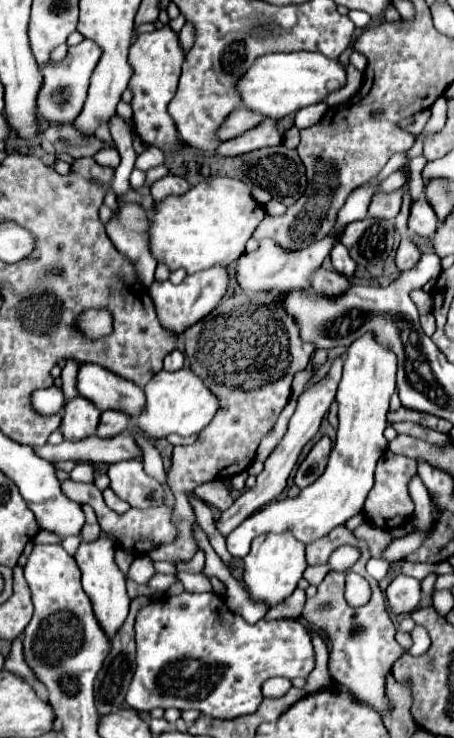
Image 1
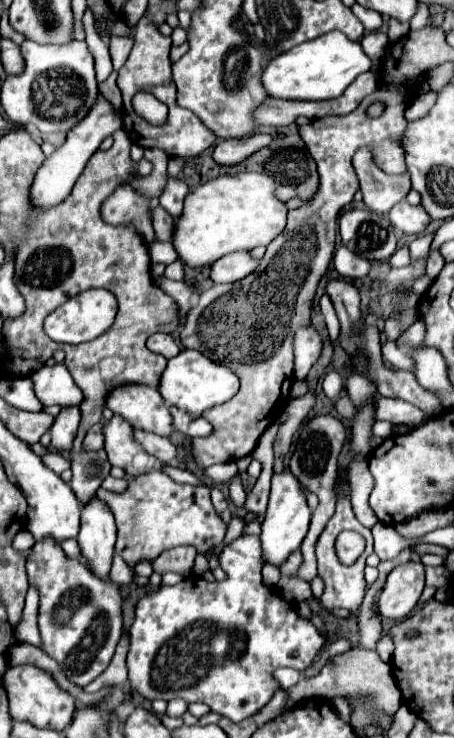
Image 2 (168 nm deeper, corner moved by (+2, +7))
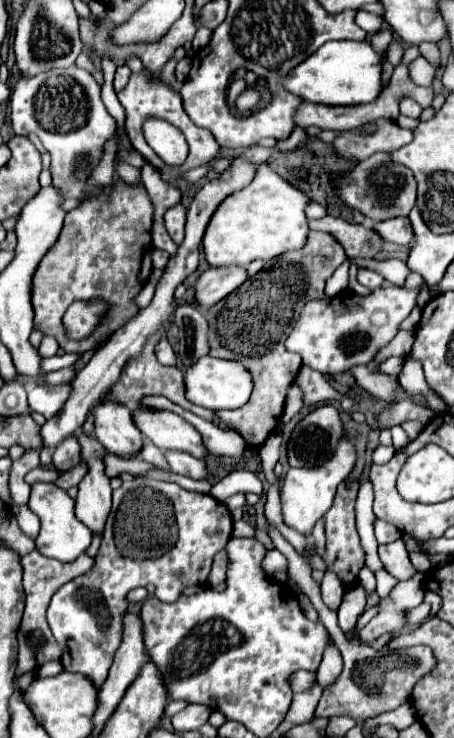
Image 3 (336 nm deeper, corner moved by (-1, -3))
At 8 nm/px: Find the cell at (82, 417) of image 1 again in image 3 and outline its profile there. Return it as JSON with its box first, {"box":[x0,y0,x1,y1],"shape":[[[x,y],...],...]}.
{"box":[53,436,81,472],"shape":[[[75,436],[63,440],[53,452],[53,466],[57,472],[67,472],[75,468],[79,462],[81,462],[81,450]]]}

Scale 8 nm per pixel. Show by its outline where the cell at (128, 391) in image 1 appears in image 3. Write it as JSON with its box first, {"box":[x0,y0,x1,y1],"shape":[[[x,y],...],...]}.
{"box":[133,408,209,460],"shape":[[[137,408],[133,412],[133,418],[135,426],[161,450],[181,450],[199,460],[207,458],[209,452],[203,446],[201,434],[181,416],[169,410]]]}

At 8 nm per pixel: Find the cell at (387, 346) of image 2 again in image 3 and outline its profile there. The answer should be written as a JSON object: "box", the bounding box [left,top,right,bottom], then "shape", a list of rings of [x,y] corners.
{"box":[285,286,417,374],"shape":[[[383,286],[369,296],[357,296],[351,290],[343,290],[333,298],[315,298],[303,306],[285,346],[289,352],[301,354],[303,364],[321,374],[341,374],[359,364],[367,366],[373,362],[379,348],[387,346],[399,332],[399,324],[415,308],[417,294],[417,290]]]}

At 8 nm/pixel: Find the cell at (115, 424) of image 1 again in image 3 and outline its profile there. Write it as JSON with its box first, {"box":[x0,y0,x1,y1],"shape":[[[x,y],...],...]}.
{"box":[53,462,87,490],"shape":[[[79,462],[73,470],[61,472],[59,478],[57,478],[53,484],[59,486],[59,488],[63,488],[63,490],[69,490],[71,486],[77,486],[77,484],[79,484],[79,480],[85,476],[85,472],[87,472],[87,466],[85,466],[83,462]]]}

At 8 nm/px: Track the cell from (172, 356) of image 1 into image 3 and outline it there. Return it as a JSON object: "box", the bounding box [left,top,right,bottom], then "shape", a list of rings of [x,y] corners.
{"box":[155,338,175,366],"shape":[[[161,338],[159,344],[155,346],[155,356],[161,364],[165,366],[175,366],[175,352],[171,348],[171,344],[167,342],[167,338]]]}

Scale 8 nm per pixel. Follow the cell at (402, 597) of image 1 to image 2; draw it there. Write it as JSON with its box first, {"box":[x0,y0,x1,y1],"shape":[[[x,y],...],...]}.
{"box":[378,562,424,620],"shape":[[[406,562],[396,566],[378,596],[378,612],[382,618],[404,620],[418,604],[424,588],[424,566]]]}

